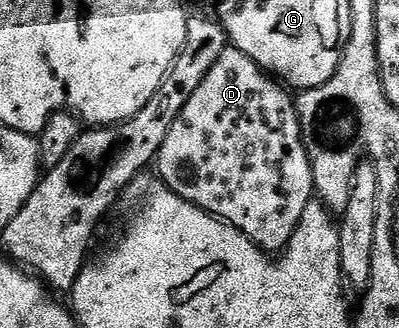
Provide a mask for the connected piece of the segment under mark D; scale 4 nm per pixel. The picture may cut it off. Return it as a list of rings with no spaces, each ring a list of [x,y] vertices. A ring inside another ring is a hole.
[[[227,46],[223,50],[223,54],[219,54],[219,62],[215,62],[215,66],[211,66],[211,70],[207,70],[203,82],[199,82],[199,90],[195,90],[195,94],[191,94],[191,98],[187,98],[187,106],[183,106],[183,110],[179,110],[179,118],[175,118],[171,130],[167,130],[167,138],[155,161],[155,169],[157,168],[158,172],[156,175],[166,188],[170,188],[172,192],[179,194],[187,202],[191,202],[209,215],[224,220],[233,228],[238,228],[249,241],[266,254],[280,254],[285,251],[285,247],[291,242],[291,238],[303,218],[303,210],[307,210],[307,206],[314,203],[315,200],[311,162],[307,158],[307,150],[301,137],[297,106],[294,97],[292,95],[289,97],[289,95],[291,92],[288,87],[278,83],[272,75],[266,73],[264,68],[260,68],[254,60],[247,58],[247,54],[243,54],[237,48]],[[185,164],[193,171],[193,177],[185,176]]]

